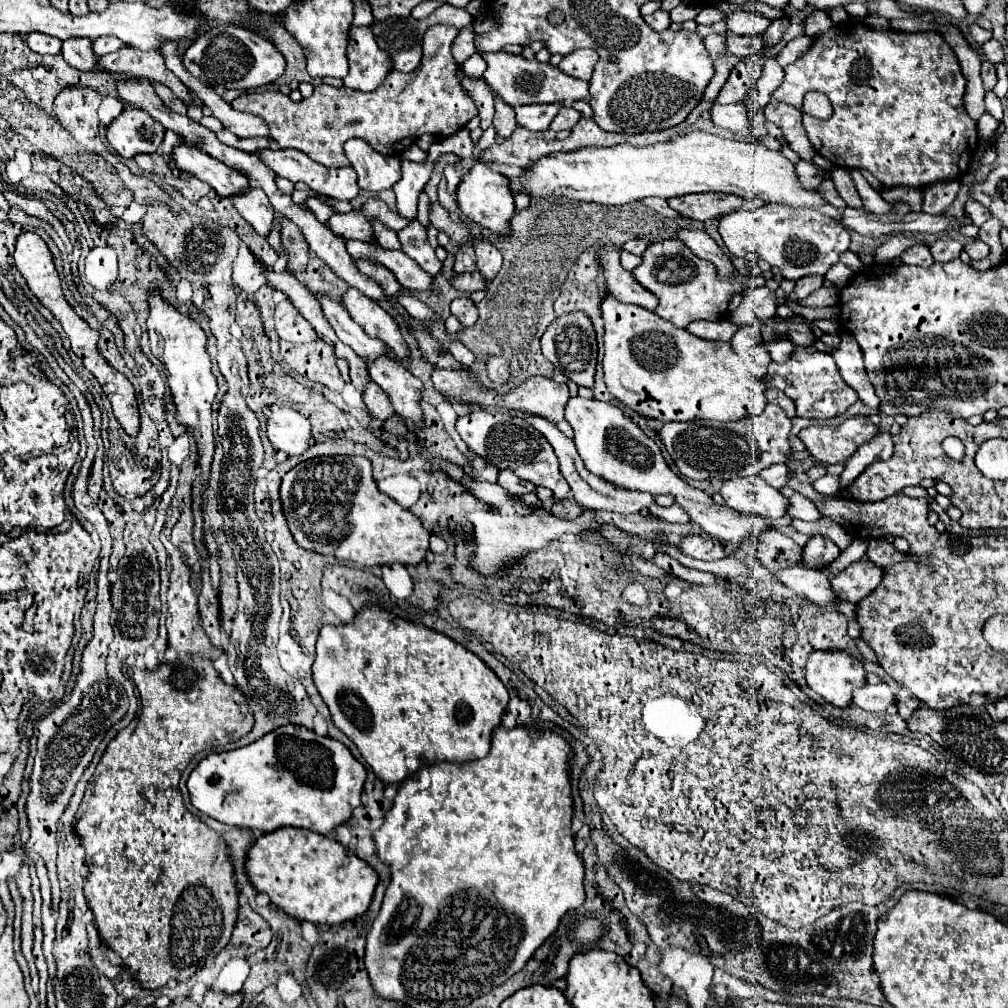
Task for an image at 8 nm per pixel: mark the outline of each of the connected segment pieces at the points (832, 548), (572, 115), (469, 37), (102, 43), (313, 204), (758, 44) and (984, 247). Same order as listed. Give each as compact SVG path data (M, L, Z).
M812 536L804 548L804 566L816 568L822 564L830 564L840 556L838 546L826 536Z
M562 106L562 110L558 112L558 116L552 120L550 130L554 130L554 132L570 130L572 126L576 126L578 118L580 118L580 112L576 112L574 108L566 108L566 106Z
M464 26L458 36L454 38L454 44L452 44L452 56L456 60L456 64L462 64L466 58L470 58L472 54L476 52L474 48L474 30L472 26Z
M102 36L102 38L94 40L94 52L96 52L98 56L106 56L106 54L110 54L110 52L116 52L116 50L124 48L124 46L126 46L126 44L124 44L122 40L118 40L116 36Z
M315 197L307 198L305 204L308 208L310 208L310 210L312 210L316 218L322 223L326 223L331 216L337 213L335 209Z
M760 34L756 36L728 36L728 50L730 54L736 54L738 58L746 58L752 54L758 54L766 48L766 42Z
M972 240L970 244L964 246L964 250L968 252L968 256L970 256L972 260L982 260L982 258L986 258L988 252L990 252L988 244L984 244L982 240Z

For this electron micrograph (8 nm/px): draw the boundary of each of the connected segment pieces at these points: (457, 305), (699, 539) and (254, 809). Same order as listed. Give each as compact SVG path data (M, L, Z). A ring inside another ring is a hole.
M456 298L450 304L450 314L454 314L462 326L474 326L478 320L478 308L470 298Z
M684 536L678 544L678 550L696 560L720 560L726 556L724 546L718 540L704 536Z
M282 726L270 734L266 734L264 738L248 744L248 746L242 746L238 750L230 750L230 752L220 752L220 754L210 754L206 756L190 774L188 778L188 790L190 790L190 798L192 798L192 804L208 814L210 818L218 820L218 822L224 822L228 826L238 826L238 828L250 828L250 830L262 830L262 832L274 832L278 828L284 828L284 826L290 826L290 828L306 828L306 830L312 830L312 832L318 832L318 834L330 834L336 826L344 824L354 808L360 806L360 794L362 794L362 786L364 786L364 780L366 780L366 770L364 766L350 754L350 750L338 742L338 740L332 740L332 738L320 738L316 736L312 730L306 730L302 726Z

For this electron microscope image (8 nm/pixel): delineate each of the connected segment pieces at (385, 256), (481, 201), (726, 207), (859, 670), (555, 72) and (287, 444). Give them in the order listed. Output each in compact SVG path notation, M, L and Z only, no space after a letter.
M346 242L346 248L350 256L356 258L370 258L374 262L382 262L388 270L392 270L406 290L418 290L418 292L438 292L438 286L434 284L434 276L424 272L412 258L408 258L400 250L386 250L382 246L366 244L366 242Z
M474 158L472 168L468 170L468 174L462 178L462 182L456 188L456 202L460 204L462 212L470 220L490 228L496 234L510 232L510 224L508 222L510 222L510 218L512 218L512 214L516 210L514 196L512 196L512 190L510 190L510 180L506 176L502 176L500 172L490 170L490 166L484 160Z
M686 194L670 198L668 202L684 218L694 218L704 222L738 210L744 200L734 194Z
M816 650L806 664L806 682L826 702L846 708L852 692L866 684L864 664L844 650Z
M500 50L500 52L484 52L482 58L488 64L488 68L484 72L484 80L510 106L530 104L530 102L522 102L522 100L532 100L534 104L550 104L550 102L572 104L574 100L588 100L590 98L588 82L574 80L572 76L566 76L556 66L542 64L538 60L526 60L524 56L508 54L504 50Z
M270 406L270 412L266 434L272 446L288 456L304 454L314 442L310 434L310 420L292 408Z

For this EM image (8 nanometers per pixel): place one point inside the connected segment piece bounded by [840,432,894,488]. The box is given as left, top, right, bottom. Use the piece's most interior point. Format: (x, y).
(879, 448)

